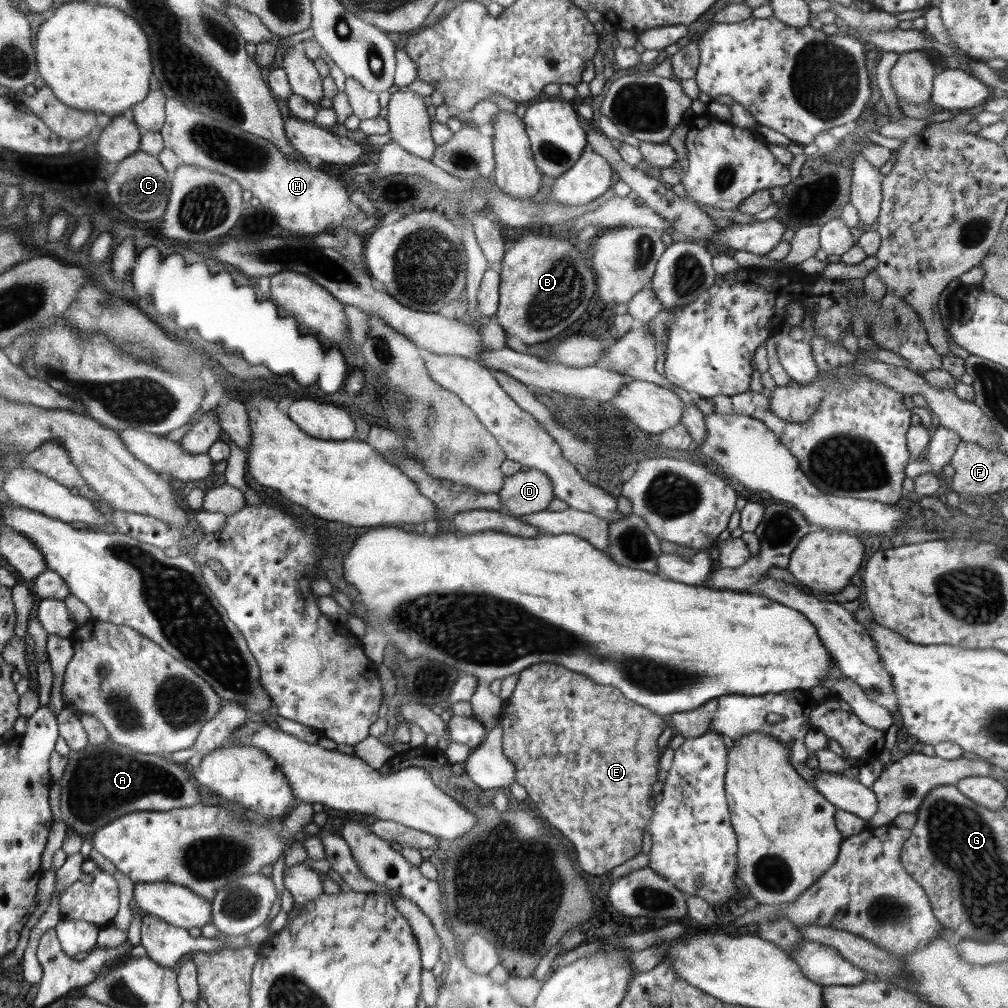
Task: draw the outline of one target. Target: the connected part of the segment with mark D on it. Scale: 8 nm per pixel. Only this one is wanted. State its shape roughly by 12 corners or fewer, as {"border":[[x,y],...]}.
{"border":[[529,469],[506,476],[498,498],[519,518],[548,509],[548,475]]}

